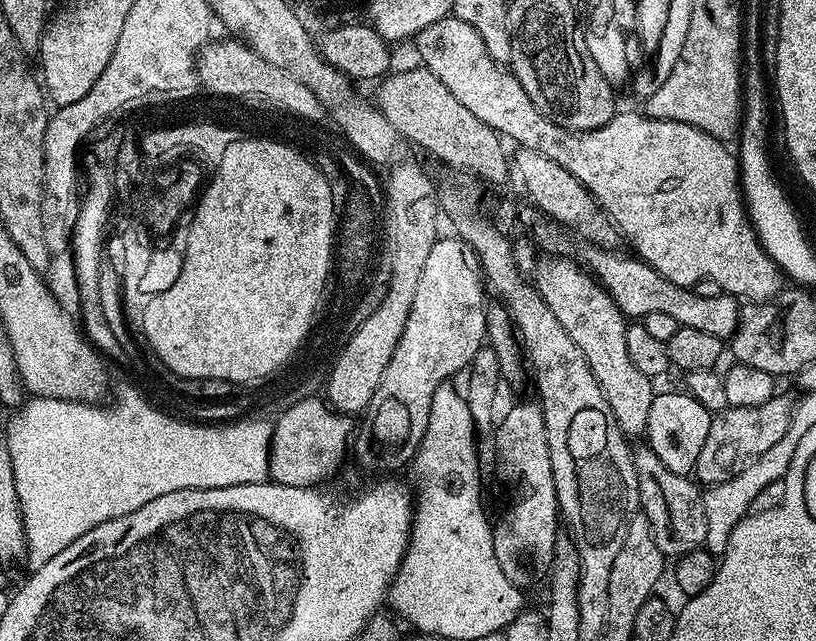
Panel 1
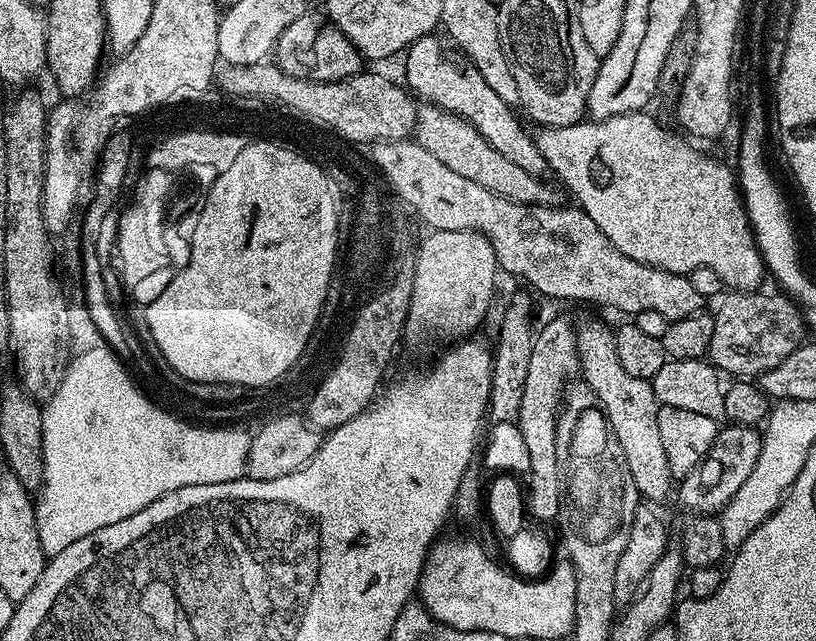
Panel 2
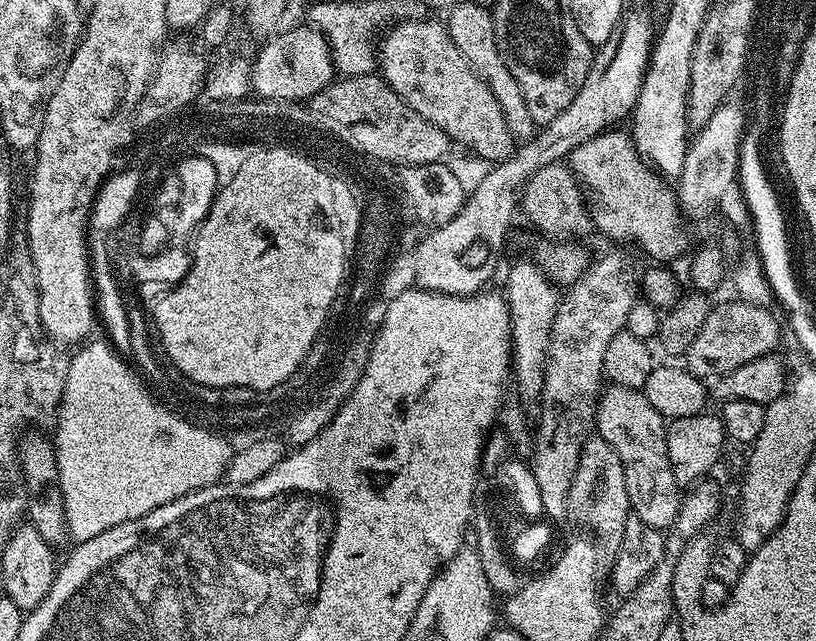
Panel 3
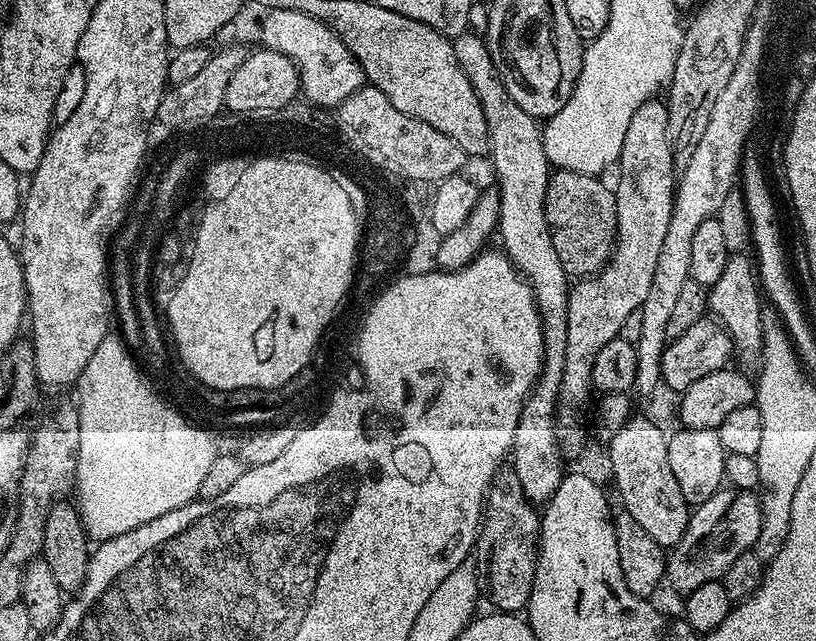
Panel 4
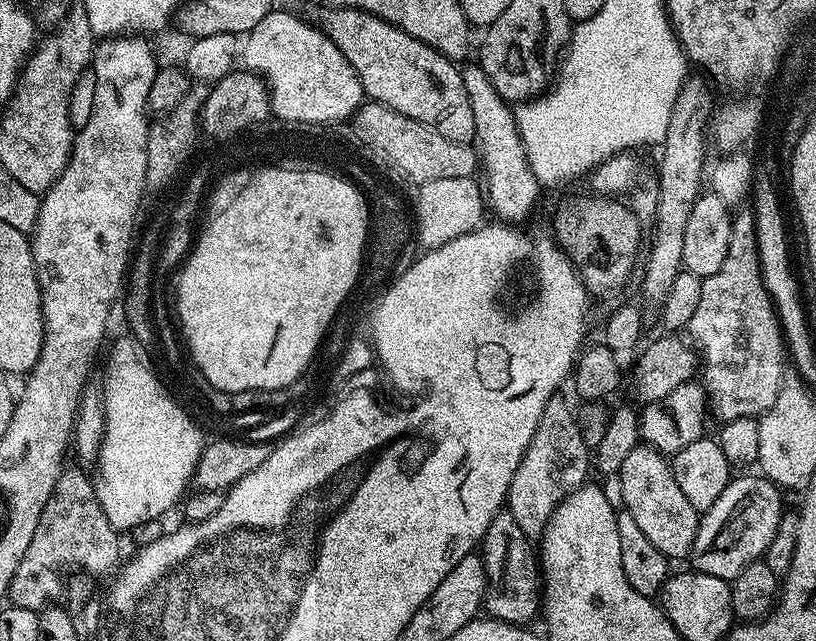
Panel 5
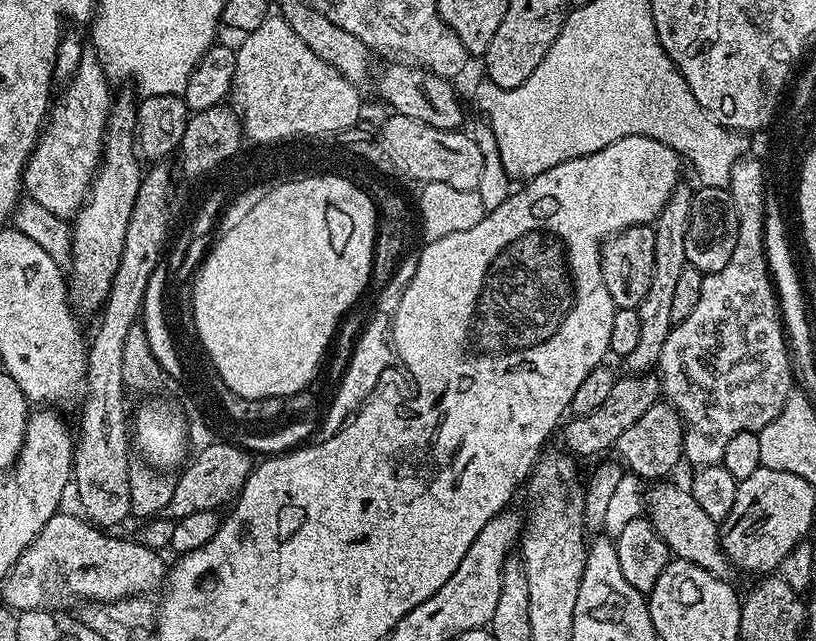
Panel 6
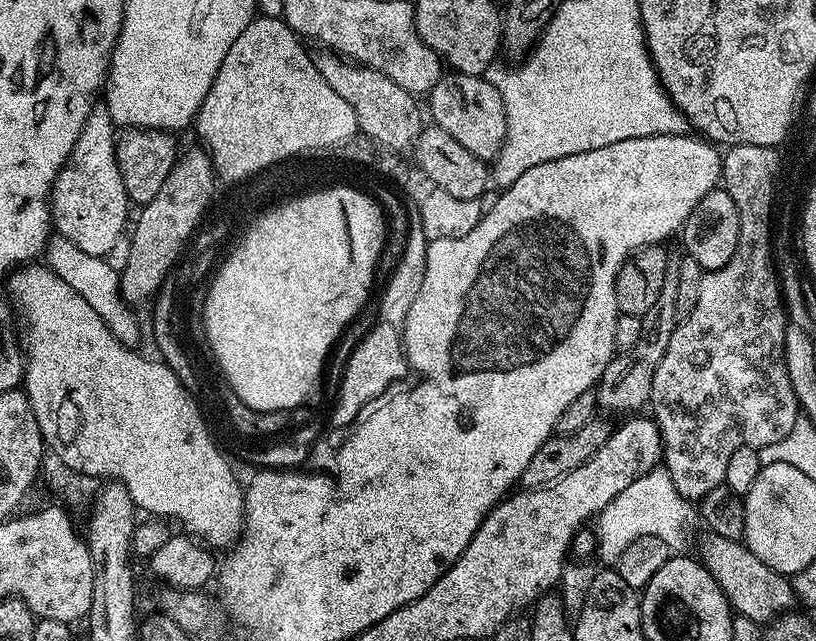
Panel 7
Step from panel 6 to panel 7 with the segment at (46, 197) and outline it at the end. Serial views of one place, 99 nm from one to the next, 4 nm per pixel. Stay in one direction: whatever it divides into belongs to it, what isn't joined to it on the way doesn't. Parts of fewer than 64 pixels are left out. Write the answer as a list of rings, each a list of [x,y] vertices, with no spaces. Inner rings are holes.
[[[93,107],[88,123],[78,134],[78,142],[57,174],[50,193],[51,227],[74,242],[78,250],[105,258],[113,255],[111,252],[115,250],[124,227],[126,232],[130,224],[130,201],[116,161],[117,135],[117,125],[112,123],[107,107]]]

